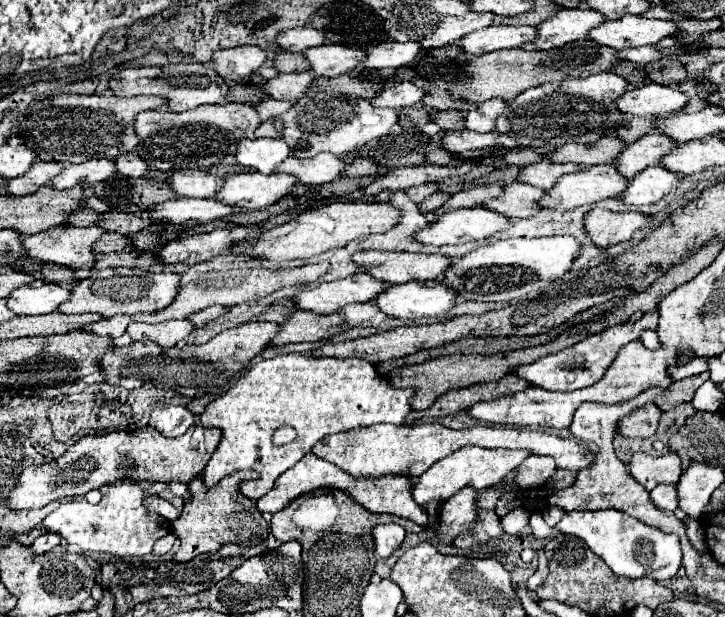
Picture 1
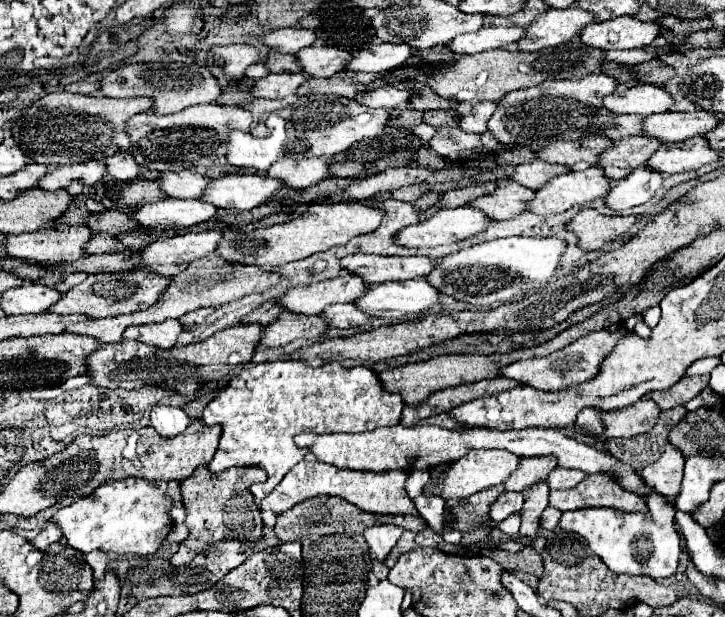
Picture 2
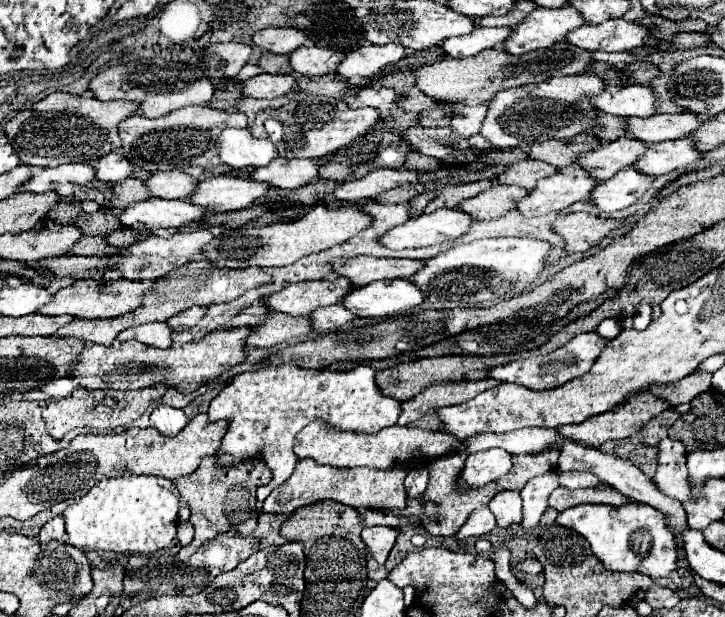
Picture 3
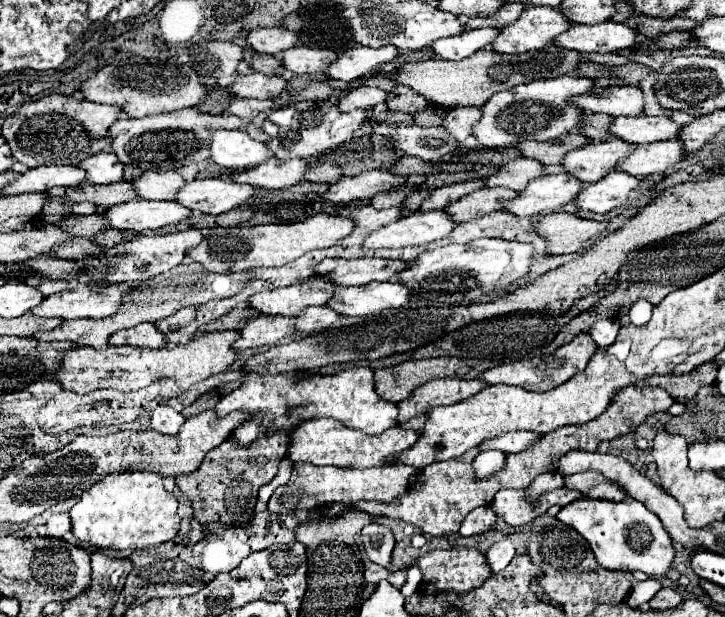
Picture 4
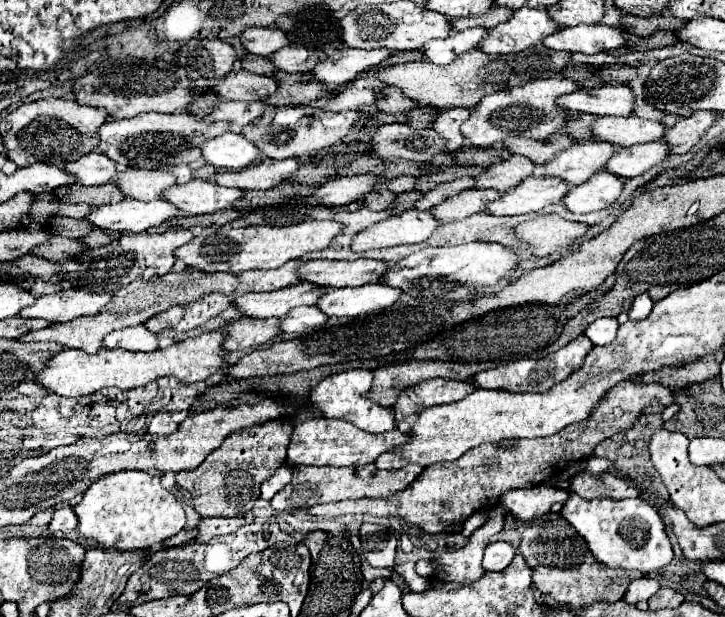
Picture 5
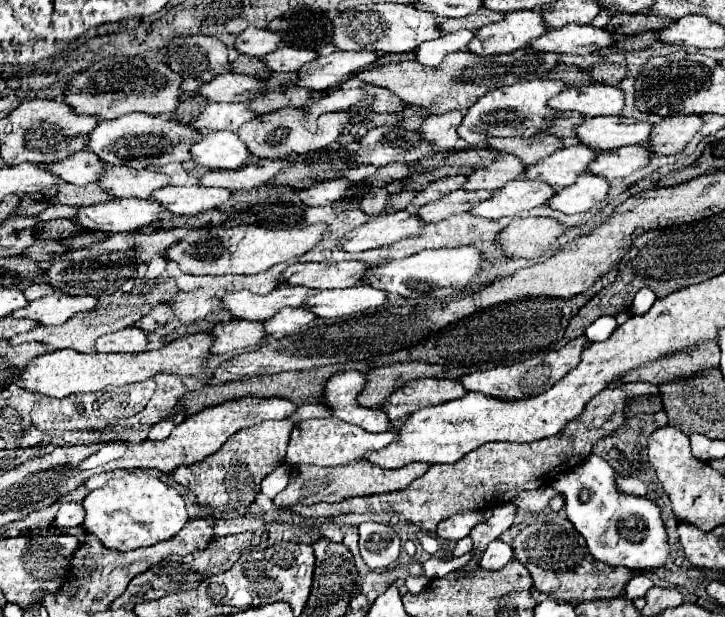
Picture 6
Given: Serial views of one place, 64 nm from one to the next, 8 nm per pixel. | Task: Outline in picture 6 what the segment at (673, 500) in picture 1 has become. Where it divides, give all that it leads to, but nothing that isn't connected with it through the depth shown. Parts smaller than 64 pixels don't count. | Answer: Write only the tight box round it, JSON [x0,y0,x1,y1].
[552,454,670,570]

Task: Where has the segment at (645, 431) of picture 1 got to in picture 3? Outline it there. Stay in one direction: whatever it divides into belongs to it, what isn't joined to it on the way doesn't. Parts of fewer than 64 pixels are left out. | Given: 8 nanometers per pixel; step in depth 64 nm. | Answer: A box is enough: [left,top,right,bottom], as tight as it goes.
[560,392,668,448]

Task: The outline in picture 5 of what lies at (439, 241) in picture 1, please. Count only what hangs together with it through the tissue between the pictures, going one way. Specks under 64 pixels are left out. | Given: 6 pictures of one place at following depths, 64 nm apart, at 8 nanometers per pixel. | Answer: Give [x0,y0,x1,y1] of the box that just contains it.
[350,210,440,252]

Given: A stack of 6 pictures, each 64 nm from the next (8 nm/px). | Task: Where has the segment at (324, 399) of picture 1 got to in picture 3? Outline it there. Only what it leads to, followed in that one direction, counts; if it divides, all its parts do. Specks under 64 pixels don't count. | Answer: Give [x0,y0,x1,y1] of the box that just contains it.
[208,366,402,502]

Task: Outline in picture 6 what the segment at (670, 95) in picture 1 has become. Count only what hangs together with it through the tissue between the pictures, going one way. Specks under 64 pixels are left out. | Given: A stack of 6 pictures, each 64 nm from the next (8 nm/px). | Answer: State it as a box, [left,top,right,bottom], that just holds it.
[548,84,624,116]

